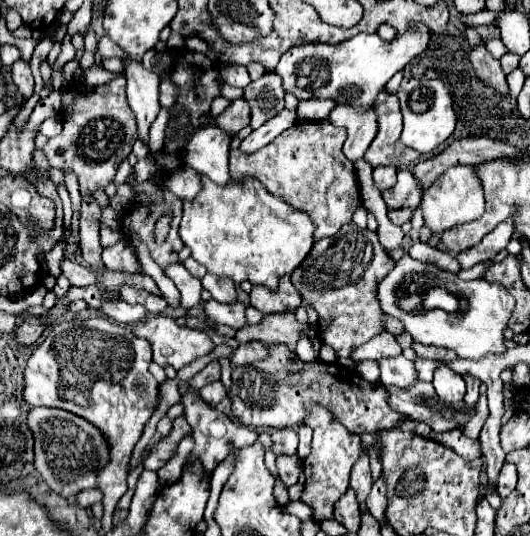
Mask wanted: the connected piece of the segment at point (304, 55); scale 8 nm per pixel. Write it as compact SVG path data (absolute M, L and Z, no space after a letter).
M409 25L403 35L397 35L393 41L383 41L377 33L359 33L353 39L347 39L339 45L301 45L287 51L279 65L277 73L283 77L283 87L287 93L293 93L297 99L335 99L341 105L353 107L373 107L377 93L385 83L411 63L421 51L427 49L431 33L425 25Z

